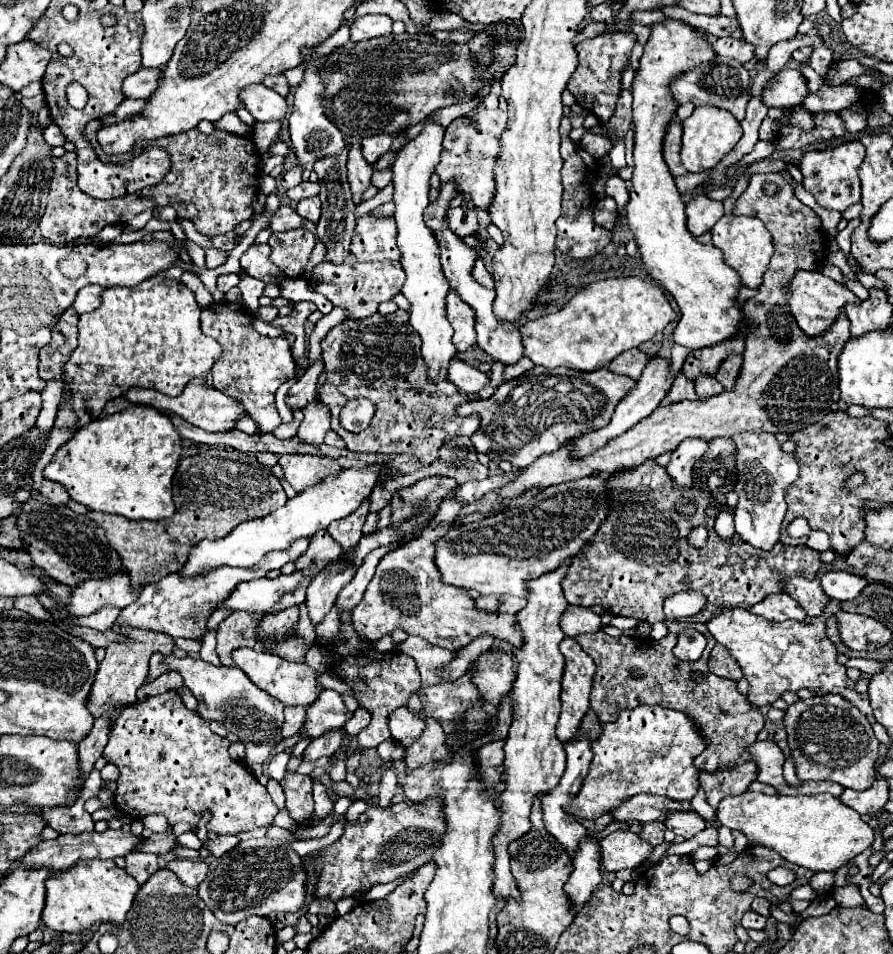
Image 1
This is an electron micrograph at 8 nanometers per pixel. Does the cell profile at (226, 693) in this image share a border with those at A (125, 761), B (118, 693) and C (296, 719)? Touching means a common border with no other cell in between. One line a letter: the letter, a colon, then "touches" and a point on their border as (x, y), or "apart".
A: touches (202, 715)
B: touches (149, 660)
C: touches (283, 722)

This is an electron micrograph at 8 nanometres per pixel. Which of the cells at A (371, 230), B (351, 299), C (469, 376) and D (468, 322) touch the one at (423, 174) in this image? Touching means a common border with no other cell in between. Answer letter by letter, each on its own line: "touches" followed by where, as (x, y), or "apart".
A: touches (396, 237)
B: touches (404, 275)
C: touches (449, 368)
D: touches (450, 323)

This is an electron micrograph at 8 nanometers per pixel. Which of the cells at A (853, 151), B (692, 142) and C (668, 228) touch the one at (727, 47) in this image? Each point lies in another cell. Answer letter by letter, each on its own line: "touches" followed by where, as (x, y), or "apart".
A: apart
B: apart
C: touches (713, 47)

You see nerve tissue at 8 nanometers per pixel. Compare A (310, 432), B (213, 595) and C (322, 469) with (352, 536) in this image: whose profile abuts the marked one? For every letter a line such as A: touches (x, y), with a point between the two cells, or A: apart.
A: apart
B: apart
C: apart

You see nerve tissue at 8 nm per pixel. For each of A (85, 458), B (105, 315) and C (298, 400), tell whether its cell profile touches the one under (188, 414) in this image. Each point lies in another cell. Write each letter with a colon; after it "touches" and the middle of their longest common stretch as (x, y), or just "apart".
A: touches (147, 404)
B: touches (162, 391)
C: apart

